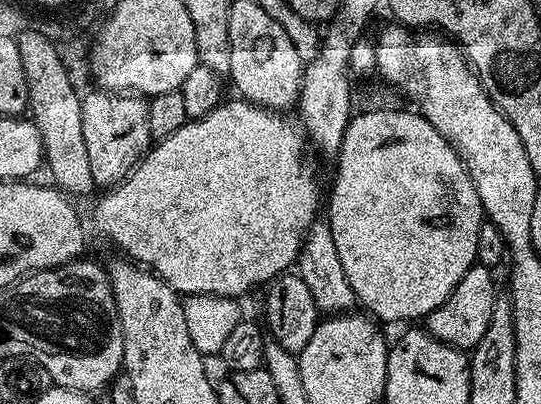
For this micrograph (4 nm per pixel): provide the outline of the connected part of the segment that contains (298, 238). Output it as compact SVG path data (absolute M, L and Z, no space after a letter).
M242 97L234 98L235 99L228 98L226 101L220 103L219 107L217 109L213 109L205 118L190 120L184 127L177 129L177 133L173 133L173 137L167 137L156 142L154 146L152 146L151 150L143 156L143 160L141 160L138 167L136 167L135 170L119 184L119 186L104 190L102 194L100 194L103 196L101 196L95 203L95 227L104 235L105 238L108 239L109 242L112 243L113 246L116 247L117 250L119 250L116 252L122 253L126 258L154 271L156 275L162 277L163 280L174 289L174 291L179 292L180 296L183 297L189 295L220 295L226 299L235 299L236 297L240 297L239 295L245 294L246 291L253 290L254 287L261 286L260 288L262 288L264 285L270 284L272 281L278 279L280 275L290 272L292 268L296 266L299 257L299 250L302 249L303 243L307 239L308 231L311 230L312 225L317 221L318 215L315 214L317 214L318 211L320 214L321 211L321 203L319 207L319 183L315 180L315 175L311 172L310 165L307 164L307 147L309 151L309 140L302 126L295 124L294 127L289 120L283 119L287 117L284 117L280 112L269 111L266 107L256 107L255 104L248 103L247 100Z

